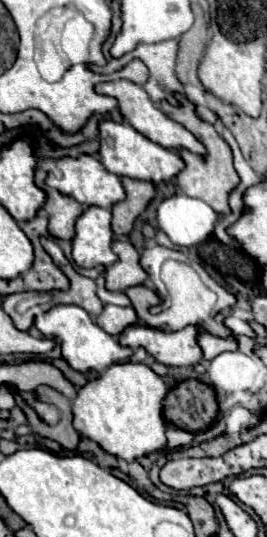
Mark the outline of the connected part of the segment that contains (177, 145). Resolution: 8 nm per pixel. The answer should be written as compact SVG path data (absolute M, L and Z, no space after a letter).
M115 80L115 82L101 82L95 86L95 92L97 94L105 94L105 96L113 96L119 100L119 110L123 114L123 118L135 128L139 130L141 134L145 134L151 142L157 142L161 144L163 148L169 148L169 150L189 150L197 156L205 156L205 146L187 130L183 128L181 124L177 124L175 120L167 118L155 104L153 100L147 96L147 92L137 86L137 84L131 84L129 80Z

